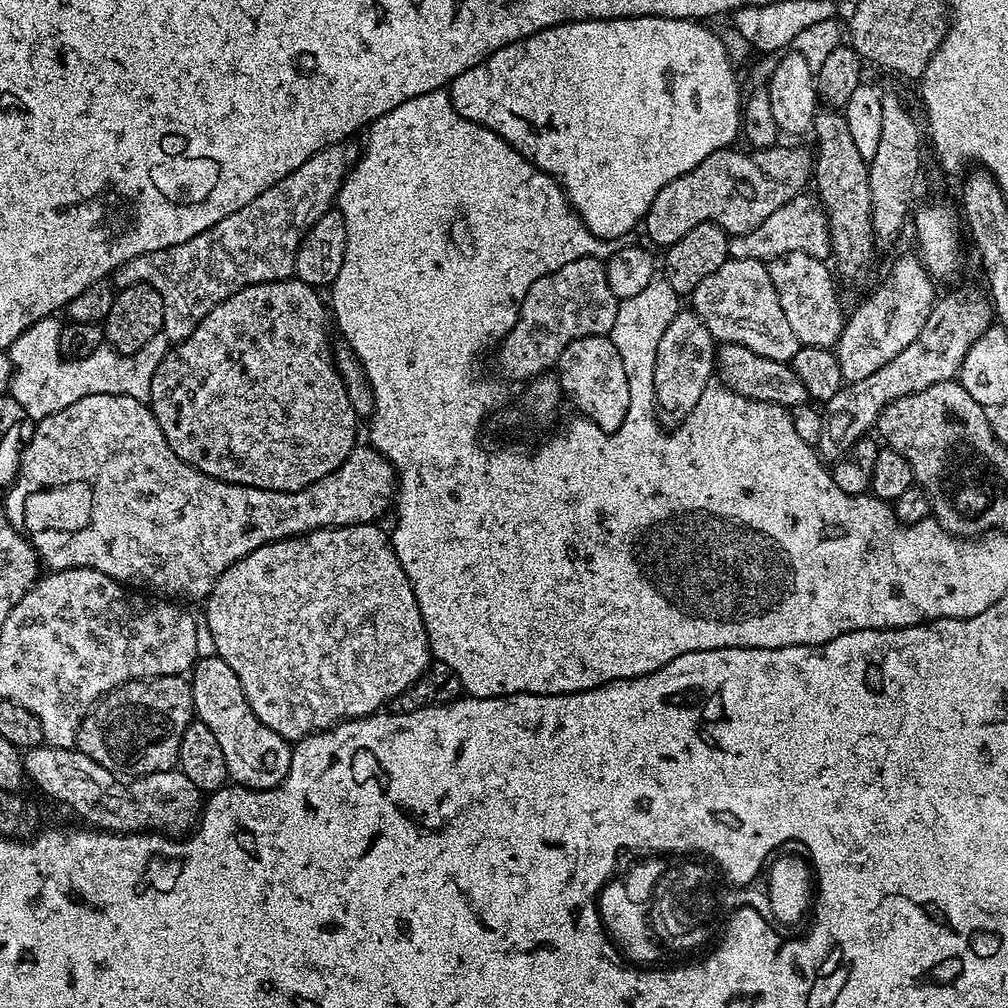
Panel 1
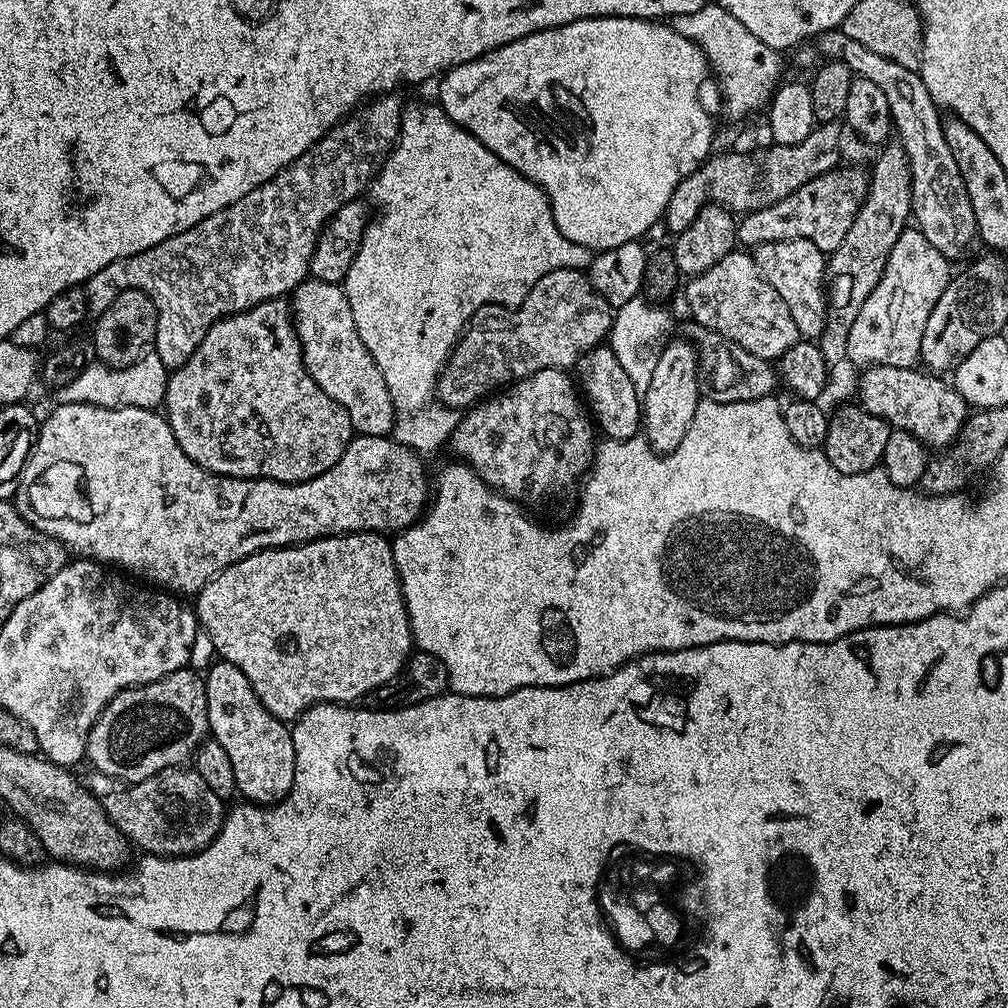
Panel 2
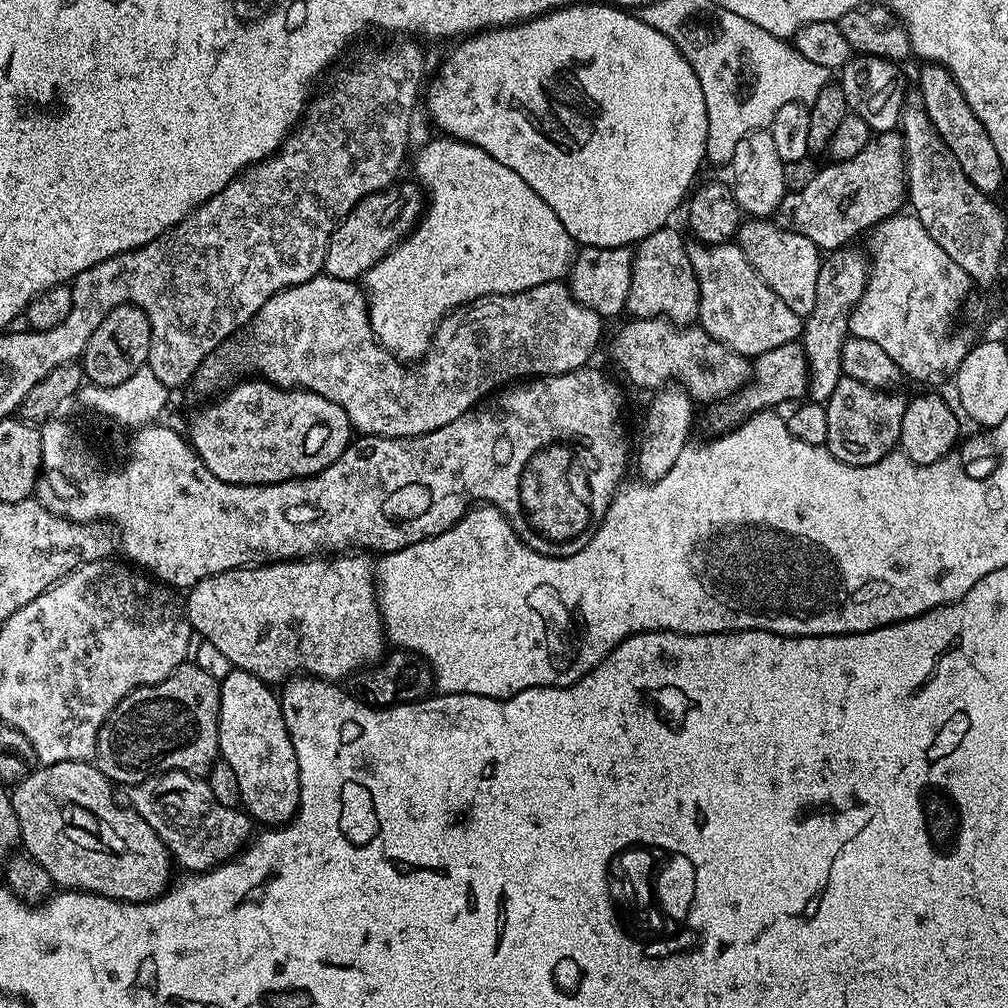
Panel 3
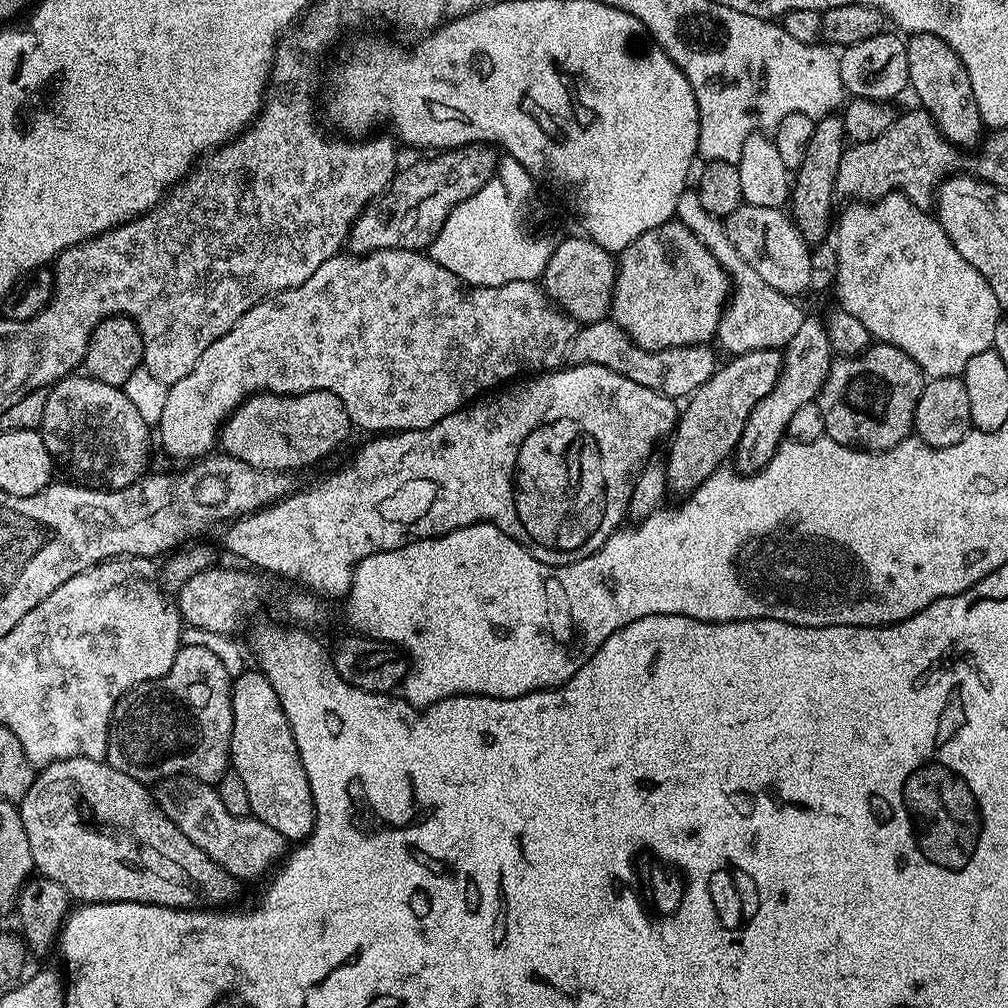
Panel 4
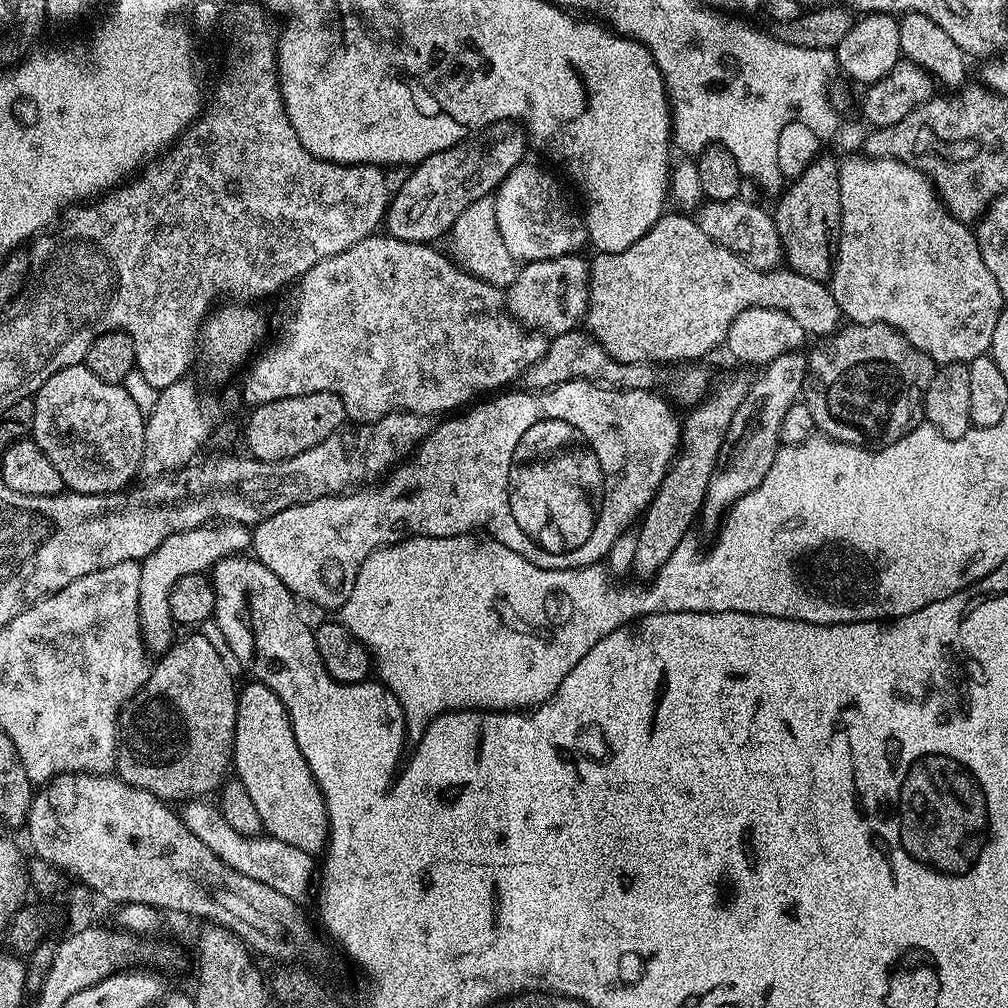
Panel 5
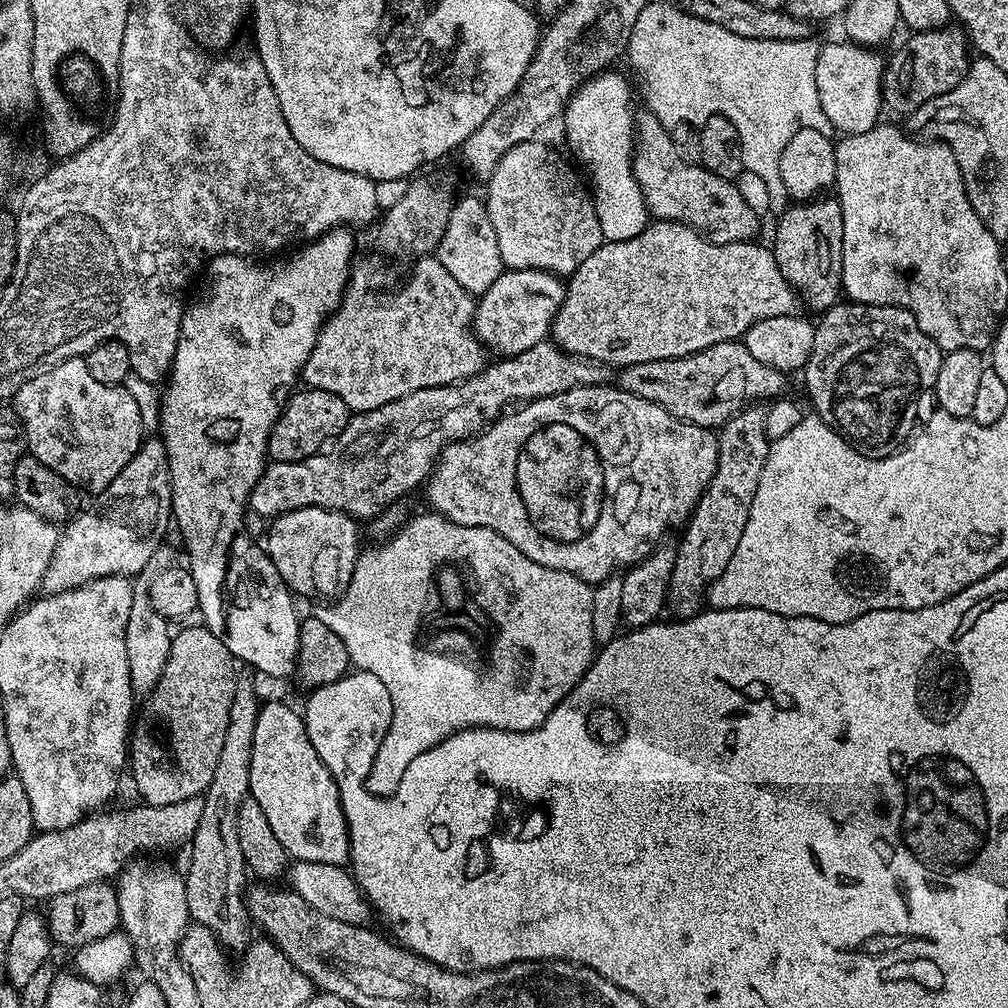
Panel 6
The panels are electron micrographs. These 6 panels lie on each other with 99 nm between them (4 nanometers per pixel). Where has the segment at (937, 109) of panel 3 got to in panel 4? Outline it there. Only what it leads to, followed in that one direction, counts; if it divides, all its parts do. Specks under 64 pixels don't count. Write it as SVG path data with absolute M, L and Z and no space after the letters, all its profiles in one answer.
M934 34L909 35L906 43L910 92L920 99L919 107L930 114L938 131L957 149L975 149L981 143L986 125L980 119L978 102L974 102L974 90L970 90L970 74L966 74L966 66L962 66L958 54Z

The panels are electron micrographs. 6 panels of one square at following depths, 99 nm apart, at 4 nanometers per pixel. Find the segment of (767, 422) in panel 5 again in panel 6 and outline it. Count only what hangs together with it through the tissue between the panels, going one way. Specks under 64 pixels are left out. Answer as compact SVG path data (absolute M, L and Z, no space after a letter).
M760 406L744 408L719 429L716 473L700 495L687 524L683 525L684 537L680 544L675 545L676 561L666 605L673 617L687 618L701 611L708 589L720 577L722 570L730 566L730 558L734 558L734 550L738 550L742 530L746 530L750 506L754 502L754 494L758 494L758 482L762 482L762 470L766 470L769 443L766 411Z

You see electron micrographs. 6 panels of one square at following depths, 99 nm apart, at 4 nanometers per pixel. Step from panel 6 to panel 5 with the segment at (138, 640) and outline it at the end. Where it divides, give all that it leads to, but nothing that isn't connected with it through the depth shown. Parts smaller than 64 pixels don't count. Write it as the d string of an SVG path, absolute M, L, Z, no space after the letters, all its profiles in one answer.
M220 522L215 526L201 526L194 530L182 530L178 534L170 534L170 538L166 538L166 542L158 546L158 550L151 552L145 560L139 561L142 570L141 583L138 585L140 632L144 635L144 647L149 653L163 654L174 643L170 594L178 578L186 578L186 574L207 573L215 568L223 556L244 554L251 547L252 528L249 525Z

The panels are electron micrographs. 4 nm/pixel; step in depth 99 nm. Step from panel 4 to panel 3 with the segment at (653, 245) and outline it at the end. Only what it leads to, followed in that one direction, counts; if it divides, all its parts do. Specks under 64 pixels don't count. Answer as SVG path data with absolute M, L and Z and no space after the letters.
M672 226L659 228L645 240L635 245L632 253L632 277L630 278L630 294L628 295L627 311L636 318L664 317L677 326L688 326L700 315L700 291L698 278L694 274L694 266L688 257L688 244Z

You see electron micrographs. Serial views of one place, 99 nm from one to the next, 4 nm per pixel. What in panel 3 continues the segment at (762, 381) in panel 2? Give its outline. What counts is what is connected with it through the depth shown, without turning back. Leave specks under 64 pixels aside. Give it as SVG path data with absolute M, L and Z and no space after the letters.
M628 318L612 336L612 360L640 388L659 390L675 382L704 406L725 399L752 379L749 357L730 350L699 326L677 326L667 318Z

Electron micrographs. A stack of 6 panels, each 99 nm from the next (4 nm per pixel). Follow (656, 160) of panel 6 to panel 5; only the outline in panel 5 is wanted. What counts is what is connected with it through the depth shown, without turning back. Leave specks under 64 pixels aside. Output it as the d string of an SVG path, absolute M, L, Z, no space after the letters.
M745 198L734 200L708 200L695 209L696 225L715 242L726 250L736 252L745 257L752 268L771 270L781 267L786 253L780 241L778 226L773 213Z

